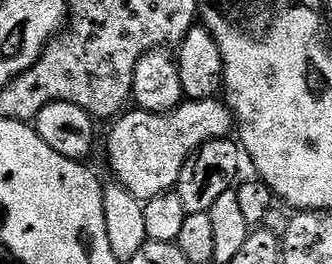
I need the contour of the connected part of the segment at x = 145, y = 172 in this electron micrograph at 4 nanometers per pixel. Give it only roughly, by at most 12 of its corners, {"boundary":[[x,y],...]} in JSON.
{"boundary":[[217,98],[128,110],[108,136],[115,183],[147,202],[173,191],[234,121]]}

